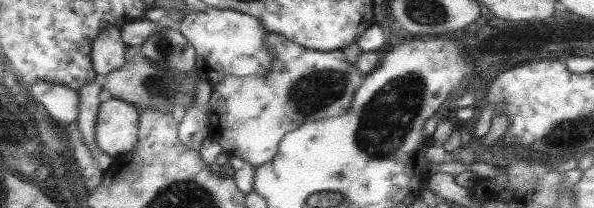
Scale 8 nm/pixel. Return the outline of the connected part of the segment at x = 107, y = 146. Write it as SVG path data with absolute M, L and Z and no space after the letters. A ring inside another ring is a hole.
M110 98L100 102L94 145L110 158L128 152L137 140L139 110L130 102Z

